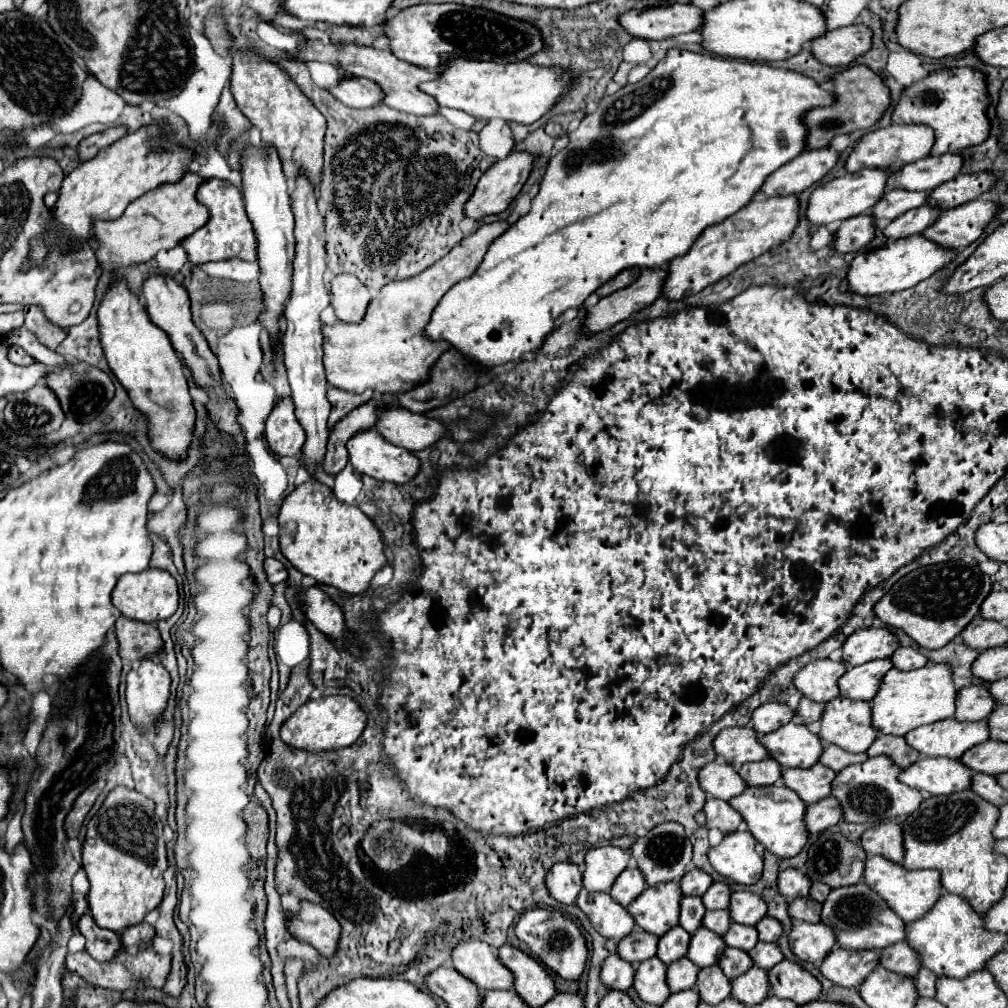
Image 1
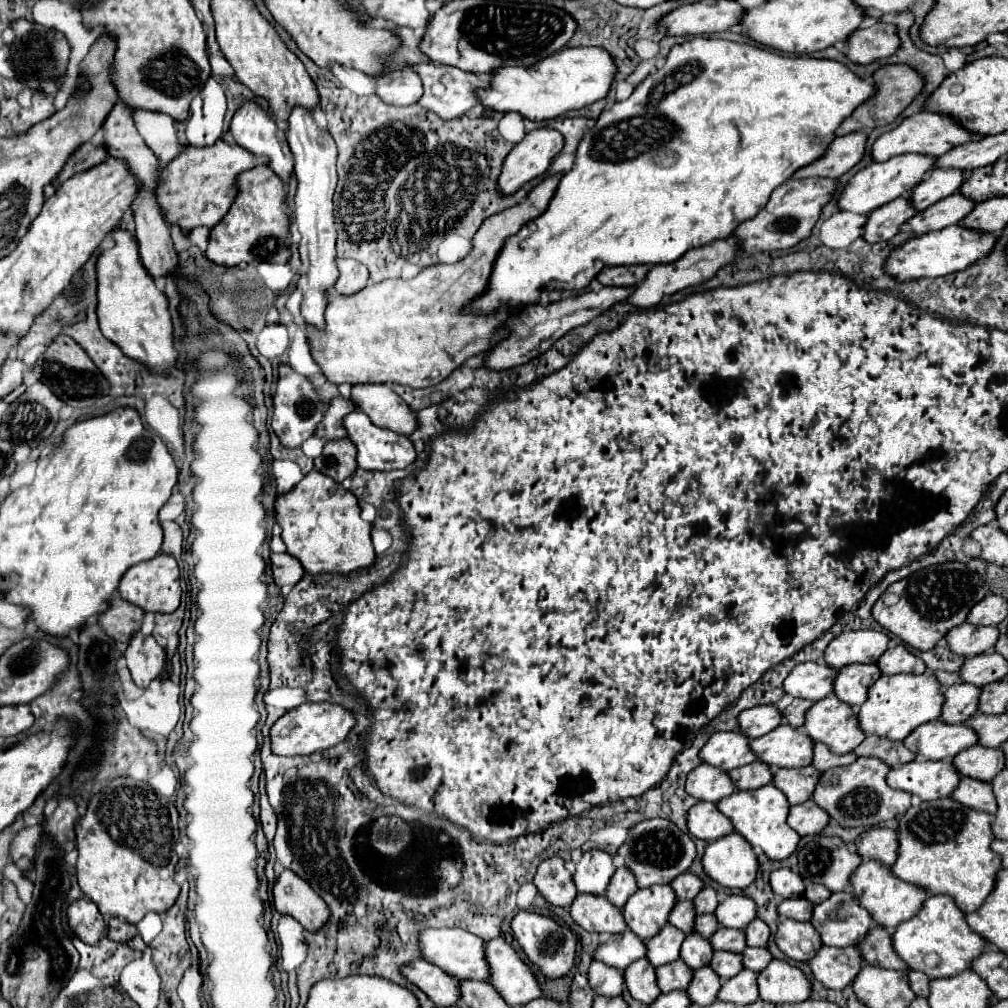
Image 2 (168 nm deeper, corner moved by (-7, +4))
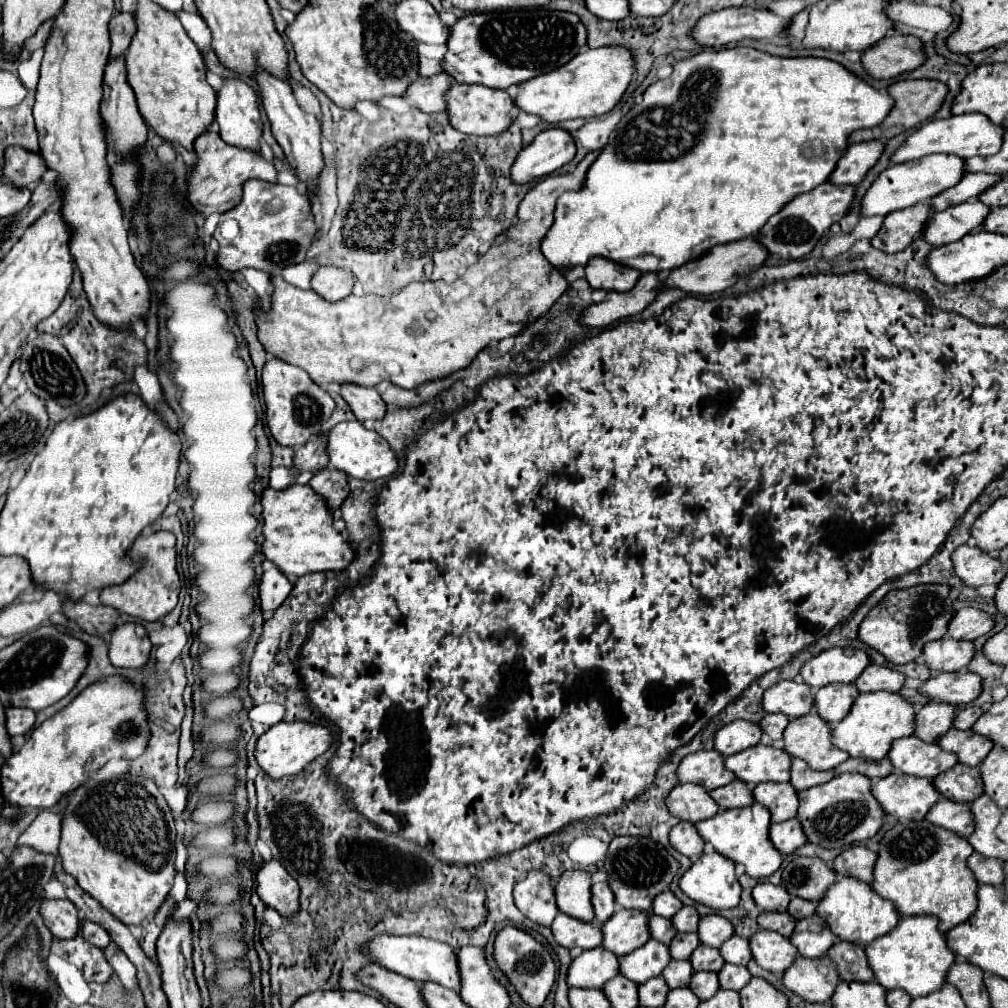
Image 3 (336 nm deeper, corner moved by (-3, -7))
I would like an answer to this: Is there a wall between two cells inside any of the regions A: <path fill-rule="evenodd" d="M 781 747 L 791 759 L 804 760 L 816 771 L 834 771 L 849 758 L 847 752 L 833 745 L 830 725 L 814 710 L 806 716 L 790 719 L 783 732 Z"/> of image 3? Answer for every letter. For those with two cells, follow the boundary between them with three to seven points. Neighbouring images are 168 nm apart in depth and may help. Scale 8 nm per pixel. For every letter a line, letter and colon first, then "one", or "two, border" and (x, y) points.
A: one

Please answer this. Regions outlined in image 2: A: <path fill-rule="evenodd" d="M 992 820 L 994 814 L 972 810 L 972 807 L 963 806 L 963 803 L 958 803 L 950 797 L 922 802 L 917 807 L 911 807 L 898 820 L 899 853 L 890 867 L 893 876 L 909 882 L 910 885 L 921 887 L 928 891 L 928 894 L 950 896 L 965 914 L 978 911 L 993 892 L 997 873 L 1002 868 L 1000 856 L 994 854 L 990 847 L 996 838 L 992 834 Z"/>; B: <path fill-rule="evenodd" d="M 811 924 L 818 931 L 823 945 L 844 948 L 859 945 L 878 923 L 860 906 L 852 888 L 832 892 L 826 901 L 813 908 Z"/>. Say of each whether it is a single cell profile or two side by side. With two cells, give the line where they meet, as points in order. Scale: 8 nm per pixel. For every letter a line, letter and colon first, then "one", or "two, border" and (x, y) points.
A: one
B: one

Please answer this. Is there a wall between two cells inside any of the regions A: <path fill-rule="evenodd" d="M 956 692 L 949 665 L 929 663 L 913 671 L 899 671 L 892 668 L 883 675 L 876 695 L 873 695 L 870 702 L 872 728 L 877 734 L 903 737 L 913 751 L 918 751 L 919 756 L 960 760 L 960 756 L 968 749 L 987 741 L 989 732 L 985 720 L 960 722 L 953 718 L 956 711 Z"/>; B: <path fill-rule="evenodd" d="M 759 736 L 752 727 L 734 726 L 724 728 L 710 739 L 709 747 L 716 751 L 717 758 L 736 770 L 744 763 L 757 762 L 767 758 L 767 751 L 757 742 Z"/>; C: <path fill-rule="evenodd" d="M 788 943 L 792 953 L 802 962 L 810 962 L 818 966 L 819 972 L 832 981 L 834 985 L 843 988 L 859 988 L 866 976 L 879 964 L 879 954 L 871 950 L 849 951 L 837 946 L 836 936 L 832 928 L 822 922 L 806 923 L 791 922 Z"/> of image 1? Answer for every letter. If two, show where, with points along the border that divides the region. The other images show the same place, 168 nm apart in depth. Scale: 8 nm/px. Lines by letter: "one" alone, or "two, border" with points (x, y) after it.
A: two, border (952, 718), (941, 718), (928, 724), (916, 726), (902, 736)
B: one
C: two, border (836, 946), (822, 959), (818, 967)

